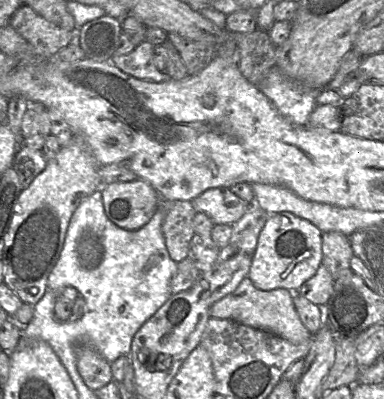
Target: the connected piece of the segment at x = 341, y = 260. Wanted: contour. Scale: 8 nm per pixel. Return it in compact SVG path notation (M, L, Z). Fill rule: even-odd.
M336 231L322 233L322 264L330 271L333 281L341 271L350 268L352 256L348 236Z

